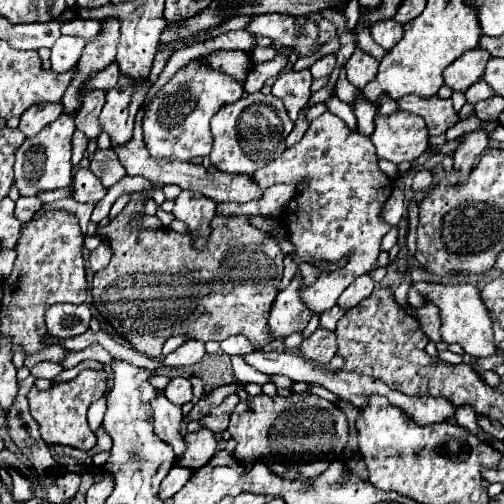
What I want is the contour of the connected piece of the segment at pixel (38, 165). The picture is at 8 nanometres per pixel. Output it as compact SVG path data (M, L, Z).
M60 114L50 126L38 132L32 138L26 138L24 144L16 150L14 174L16 186L22 196L36 196L40 190L56 190L66 188L72 182L72 162L70 162L70 148L72 148L72 134L76 130L74 124L76 114Z

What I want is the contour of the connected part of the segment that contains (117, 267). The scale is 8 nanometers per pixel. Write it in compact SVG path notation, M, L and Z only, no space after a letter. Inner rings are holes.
M142 190L142 192L132 192L130 202L124 206L124 210L106 226L100 228L98 232L110 242L114 256L110 264L94 276L94 288L92 296L96 298L94 306L100 310L100 316L124 338L128 340L138 352L158 358L162 344L170 336L178 334L188 334L194 340L208 342L216 340L222 342L228 336L242 334L246 336L254 350L260 350L272 342L268 334L268 314L270 308L276 300L278 284L282 280L282 260L284 254L280 250L280 244L258 230L252 222L250 216L224 216L216 214L210 238L202 250L194 248L190 238L184 238L184 234L178 234L170 228L132 228L130 222L142 214L146 200L152 198L152 190ZM164 288L174 288L174 294L168 294L164 298Z

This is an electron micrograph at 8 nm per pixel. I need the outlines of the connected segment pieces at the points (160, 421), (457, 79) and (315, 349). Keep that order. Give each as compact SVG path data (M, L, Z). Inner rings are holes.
M164 394L156 396L156 402L152 402L152 416L154 416L154 432L160 440L172 446L176 458L180 458L186 450L184 438L182 438L182 412L178 406L168 402Z
M480 48L468 50L466 54L462 54L456 62L452 62L444 70L444 74L442 74L444 84L456 92L464 92L474 82L480 80L488 60L490 60L490 54L486 50L480 50Z
M318 326L314 334L310 334L302 344L300 344L300 354L318 366L326 366L334 354L336 354L336 334L330 330L324 330Z

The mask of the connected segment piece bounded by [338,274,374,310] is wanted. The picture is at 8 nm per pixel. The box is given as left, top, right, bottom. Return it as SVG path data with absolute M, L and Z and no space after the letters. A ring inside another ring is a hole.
M364 274L364 276L356 278L356 280L340 294L338 306L344 308L344 310L354 308L354 306L358 306L364 298L368 298L368 294L372 294L372 290L374 290L374 280L372 280L368 274Z

